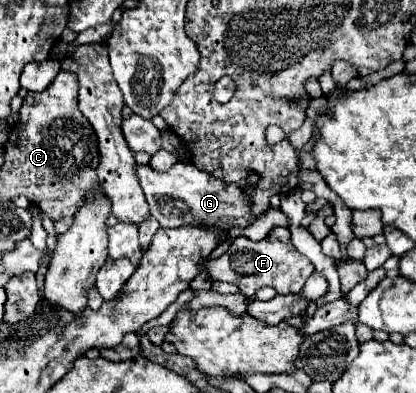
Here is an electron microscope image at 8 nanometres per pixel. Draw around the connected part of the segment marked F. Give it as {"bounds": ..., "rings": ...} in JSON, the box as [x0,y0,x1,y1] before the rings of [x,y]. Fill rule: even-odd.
{"bounds":[207,228,315,296],"rings":[[[273,228],[273,232],[259,242],[239,236],[231,242],[229,250],[223,256],[207,262],[207,274],[213,280],[237,284],[245,296],[253,296],[263,286],[275,288],[277,294],[295,294],[305,286],[305,280],[313,274],[313,270],[315,268],[311,260],[299,254],[291,244],[291,232],[287,228]]]}

